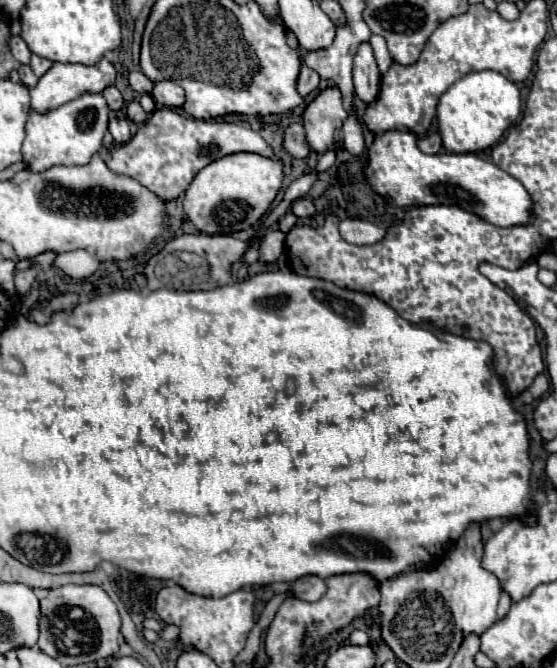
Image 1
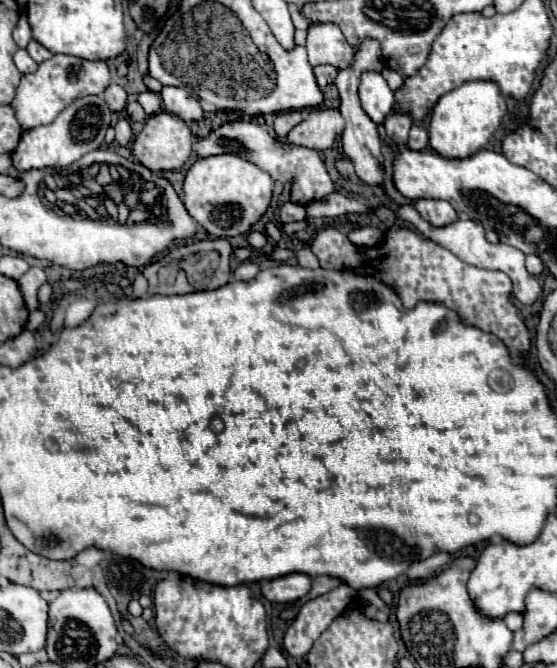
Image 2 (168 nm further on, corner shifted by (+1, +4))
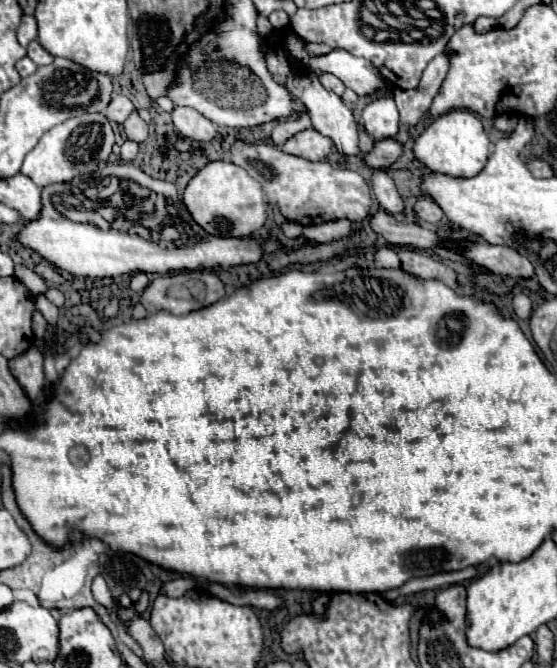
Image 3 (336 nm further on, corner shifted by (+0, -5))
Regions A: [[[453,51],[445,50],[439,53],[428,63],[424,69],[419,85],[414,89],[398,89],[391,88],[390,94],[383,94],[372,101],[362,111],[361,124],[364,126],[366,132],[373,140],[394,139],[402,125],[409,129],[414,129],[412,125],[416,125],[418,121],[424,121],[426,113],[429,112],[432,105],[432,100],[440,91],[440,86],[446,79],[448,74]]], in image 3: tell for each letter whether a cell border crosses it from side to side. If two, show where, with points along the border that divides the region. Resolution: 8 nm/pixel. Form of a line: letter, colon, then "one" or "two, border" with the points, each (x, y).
A: two, border (390, 94), (397, 109), (402, 124)

